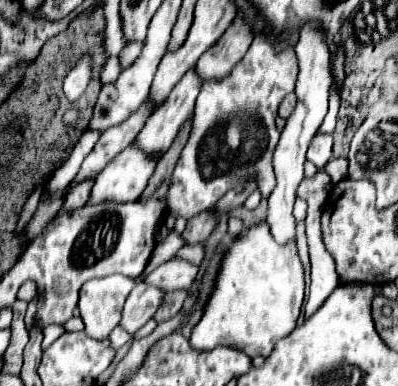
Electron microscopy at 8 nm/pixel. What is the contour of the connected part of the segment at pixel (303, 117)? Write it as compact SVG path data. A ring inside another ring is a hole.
M307 21L299 29L299 41L295 45L297 59L299 59L299 77L297 77L297 107L295 113L289 117L281 139L277 143L277 149L273 153L273 167L277 175L277 187L269 197L269 209L267 209L267 225L273 235L273 239L281 245L295 241L295 217L293 217L293 203L297 197L297 187L303 181L303 165L305 165L305 153L311 145L311 139L315 137L319 125L323 123L323 117L327 115L329 107L329 87L333 83L331 79L331 61L329 61L329 47L325 43L325 31L321 23Z

